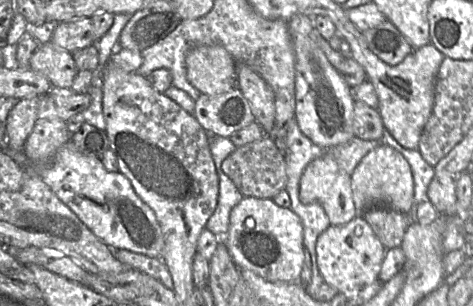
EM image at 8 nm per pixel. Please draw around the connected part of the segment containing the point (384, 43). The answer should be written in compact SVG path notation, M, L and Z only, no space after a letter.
M388 20L363 31L363 34L368 48L390 66L398 65L414 51L403 34Z

